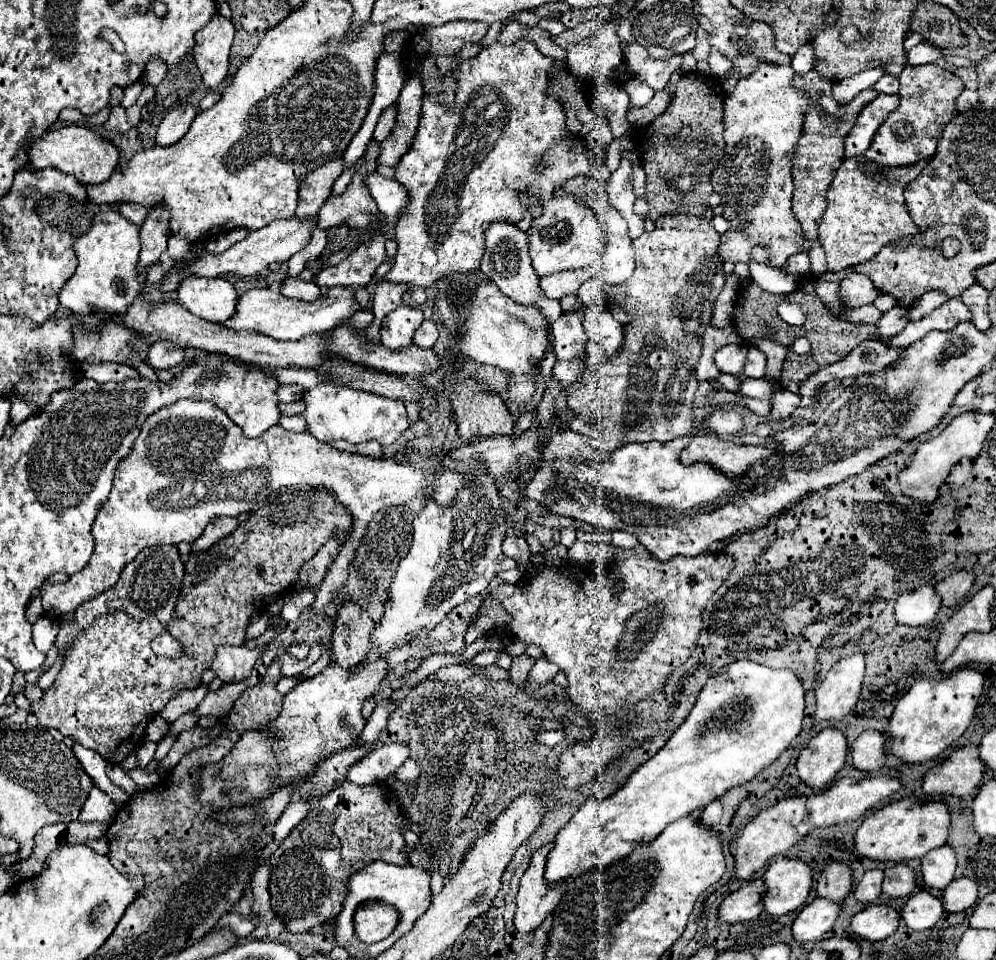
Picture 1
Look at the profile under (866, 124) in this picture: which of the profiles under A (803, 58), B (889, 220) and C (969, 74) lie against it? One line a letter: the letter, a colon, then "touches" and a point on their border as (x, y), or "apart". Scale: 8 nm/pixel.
A: apart
B: touches (852, 156)
C: apart

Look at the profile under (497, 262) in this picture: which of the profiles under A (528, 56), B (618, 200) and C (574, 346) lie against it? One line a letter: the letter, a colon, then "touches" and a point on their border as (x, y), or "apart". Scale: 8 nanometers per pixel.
A: touches (484, 237)
B: apart
C: touches (556, 318)

